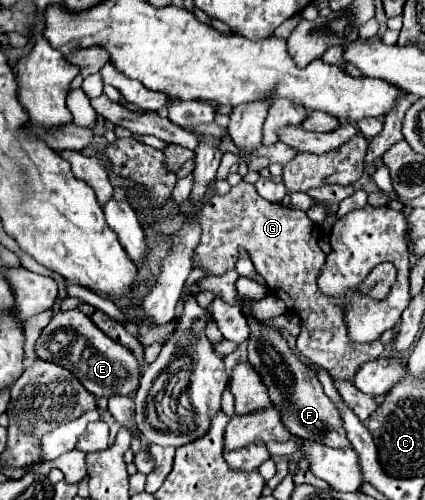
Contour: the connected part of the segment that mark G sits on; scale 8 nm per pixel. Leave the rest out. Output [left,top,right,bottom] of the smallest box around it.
[195,182,383,380]

